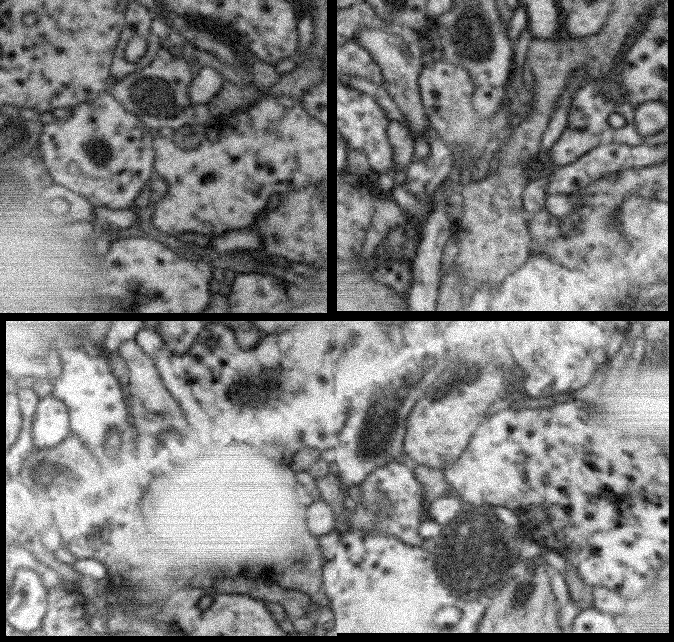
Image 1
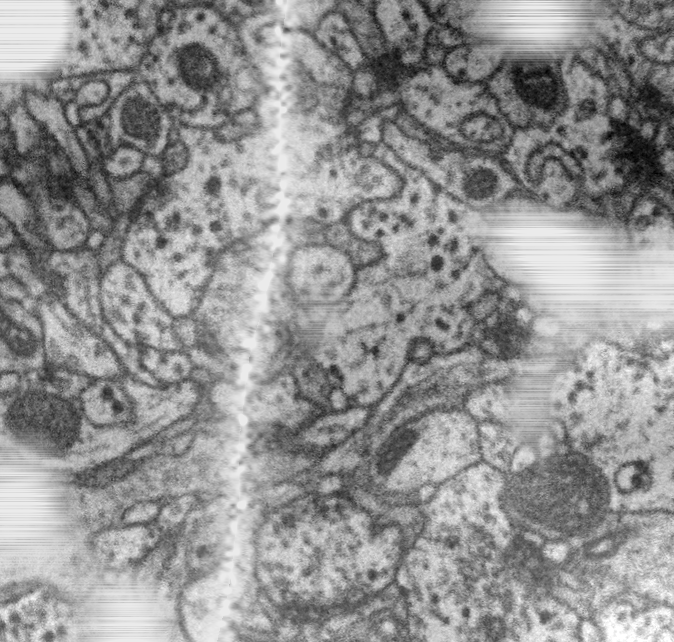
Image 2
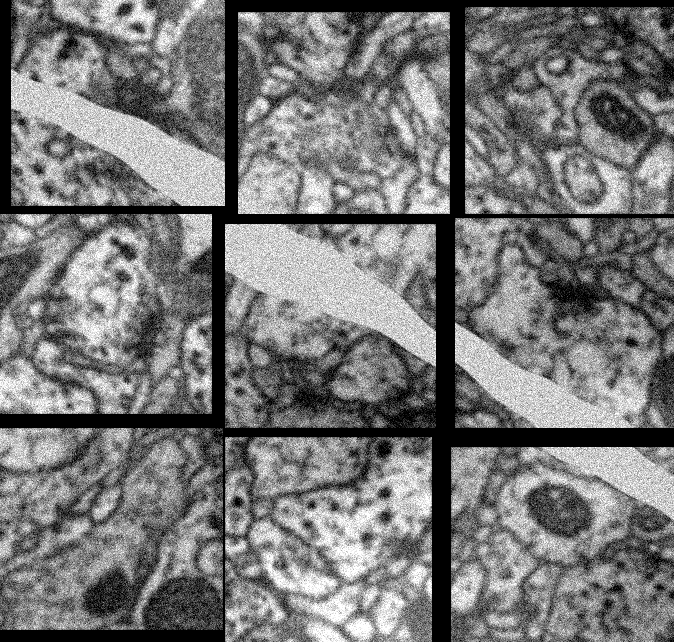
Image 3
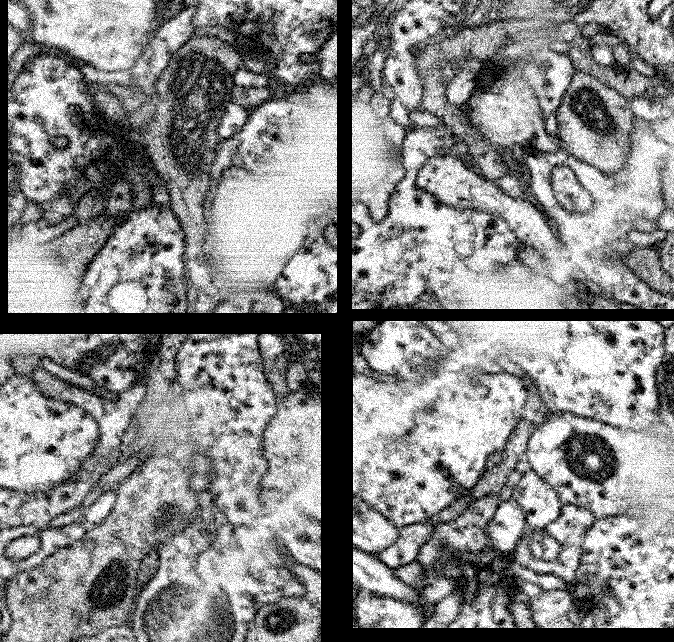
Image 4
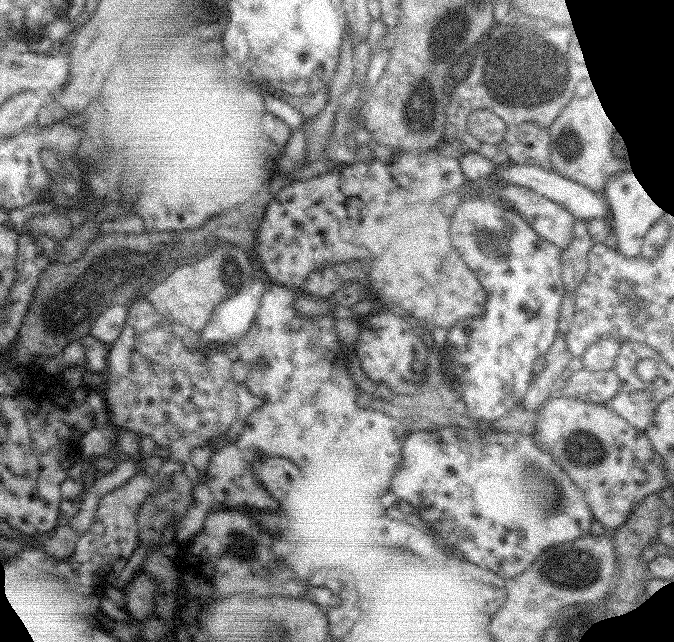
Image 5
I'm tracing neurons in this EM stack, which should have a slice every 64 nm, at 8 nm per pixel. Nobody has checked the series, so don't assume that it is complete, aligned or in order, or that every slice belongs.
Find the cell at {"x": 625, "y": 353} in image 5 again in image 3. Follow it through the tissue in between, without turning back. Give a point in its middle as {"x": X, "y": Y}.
{"x": 534, "y": 612}

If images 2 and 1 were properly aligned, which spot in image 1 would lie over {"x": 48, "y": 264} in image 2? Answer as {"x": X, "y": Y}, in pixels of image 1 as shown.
{"x": 309, "y": 23}

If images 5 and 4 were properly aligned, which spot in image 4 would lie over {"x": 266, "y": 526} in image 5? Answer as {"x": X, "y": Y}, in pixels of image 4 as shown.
{"x": 492, "y": 157}

